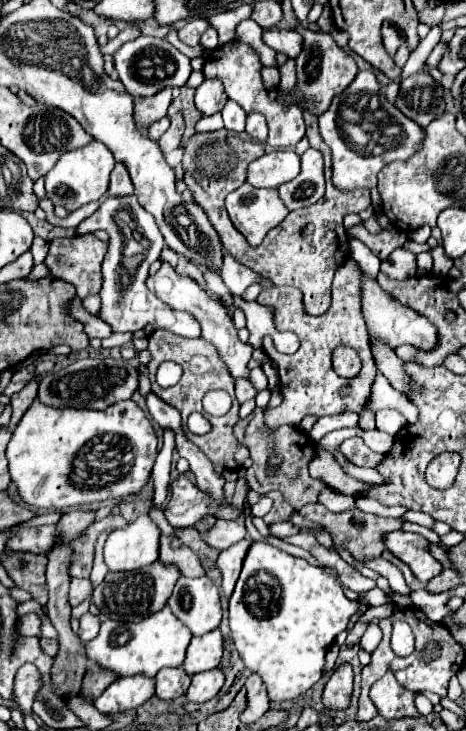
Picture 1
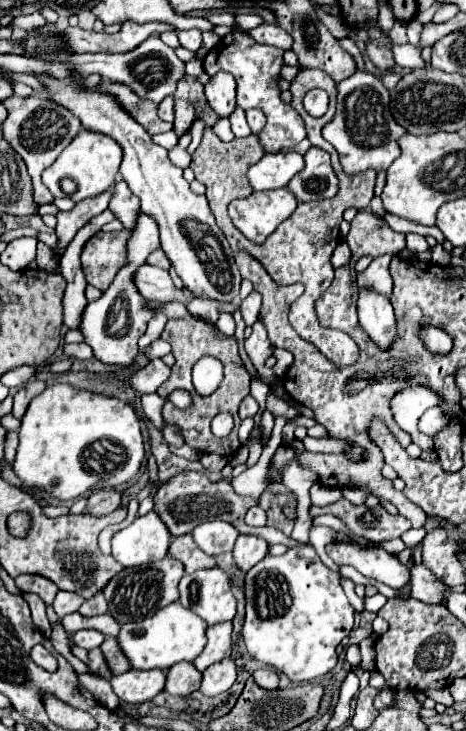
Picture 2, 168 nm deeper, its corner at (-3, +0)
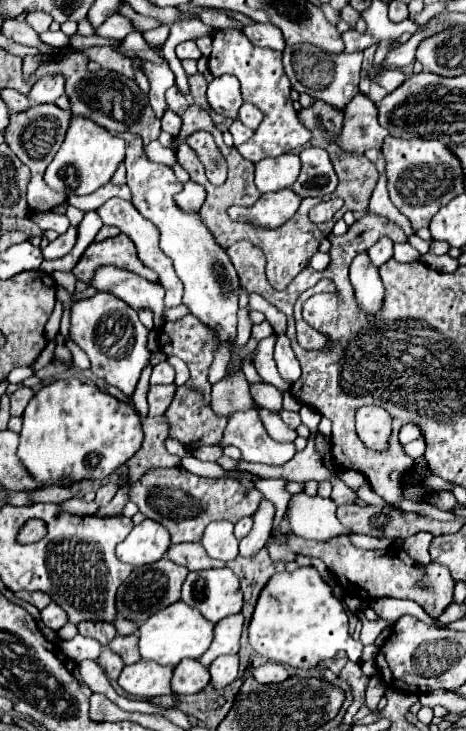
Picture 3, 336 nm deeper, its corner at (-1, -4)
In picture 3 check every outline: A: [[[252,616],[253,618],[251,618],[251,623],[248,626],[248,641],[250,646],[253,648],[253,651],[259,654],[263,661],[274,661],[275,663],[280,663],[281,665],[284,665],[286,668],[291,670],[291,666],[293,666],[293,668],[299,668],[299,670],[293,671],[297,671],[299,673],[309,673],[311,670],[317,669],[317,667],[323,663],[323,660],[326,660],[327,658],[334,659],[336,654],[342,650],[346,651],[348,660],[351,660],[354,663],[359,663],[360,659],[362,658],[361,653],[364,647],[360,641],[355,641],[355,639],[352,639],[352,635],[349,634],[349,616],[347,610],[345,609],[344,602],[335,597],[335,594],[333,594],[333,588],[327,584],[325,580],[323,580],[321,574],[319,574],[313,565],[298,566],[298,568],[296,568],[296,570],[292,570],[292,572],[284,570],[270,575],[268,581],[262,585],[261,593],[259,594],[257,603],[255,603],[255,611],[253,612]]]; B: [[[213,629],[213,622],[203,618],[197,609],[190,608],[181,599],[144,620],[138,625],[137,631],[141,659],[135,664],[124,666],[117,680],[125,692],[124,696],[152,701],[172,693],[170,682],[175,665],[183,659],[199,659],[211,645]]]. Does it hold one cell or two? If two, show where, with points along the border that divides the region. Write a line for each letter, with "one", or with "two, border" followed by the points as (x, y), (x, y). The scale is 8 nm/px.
A: one
B: two, border (139, 659), (149, 660), (166, 666), (174, 666)

